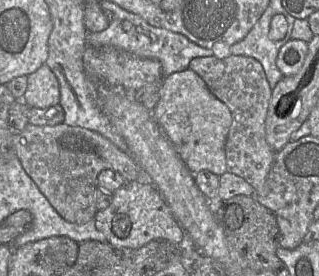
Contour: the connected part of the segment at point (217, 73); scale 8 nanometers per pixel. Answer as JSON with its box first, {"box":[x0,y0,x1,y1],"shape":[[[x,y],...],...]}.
{"box":[188,55,277,193],"shape":[[[231,55],[221,59],[215,56],[196,57],[189,62],[188,69],[202,78],[210,92],[222,101],[231,112],[232,123],[225,143],[227,172],[245,179],[255,189],[255,193],[261,191],[277,153],[266,140],[265,120],[272,89],[261,63],[254,58],[242,55]]]}

